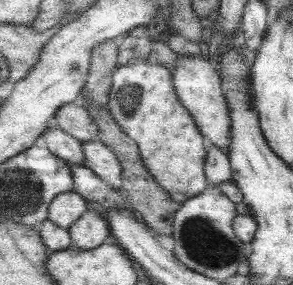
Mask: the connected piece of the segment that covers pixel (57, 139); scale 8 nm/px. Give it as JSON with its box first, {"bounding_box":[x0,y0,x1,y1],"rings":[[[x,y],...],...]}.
{"bounding_box":[44,124,84,166],"rings":[[[54,124],[48,128],[48,132],[44,134],[46,140],[46,148],[48,152],[52,152],[54,156],[58,156],[60,160],[64,160],[68,166],[84,166],[84,150],[82,150],[82,142],[76,140],[74,136],[58,130]]]}

